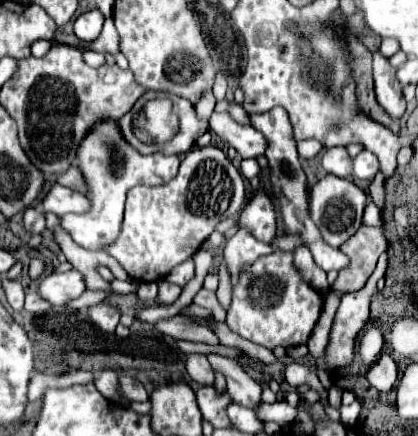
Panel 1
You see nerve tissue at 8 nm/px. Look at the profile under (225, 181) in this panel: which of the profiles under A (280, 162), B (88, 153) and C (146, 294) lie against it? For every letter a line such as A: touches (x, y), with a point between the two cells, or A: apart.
A: apart
B: touches (126, 198)
C: touches (148, 281)

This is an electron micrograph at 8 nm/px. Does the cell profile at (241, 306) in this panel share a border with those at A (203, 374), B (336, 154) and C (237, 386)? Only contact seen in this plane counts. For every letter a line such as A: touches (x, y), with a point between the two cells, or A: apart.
A: apart
B: apart
C: apart

